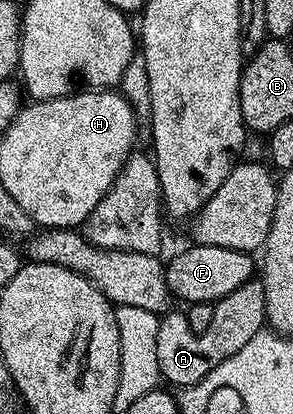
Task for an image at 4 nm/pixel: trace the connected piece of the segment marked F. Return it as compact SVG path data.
M207 244L190 246L187 252L172 257L165 265L170 295L186 300L187 305L196 302L214 304L252 279L256 272L256 260L254 259L251 253L228 250L224 246L208 246Z

